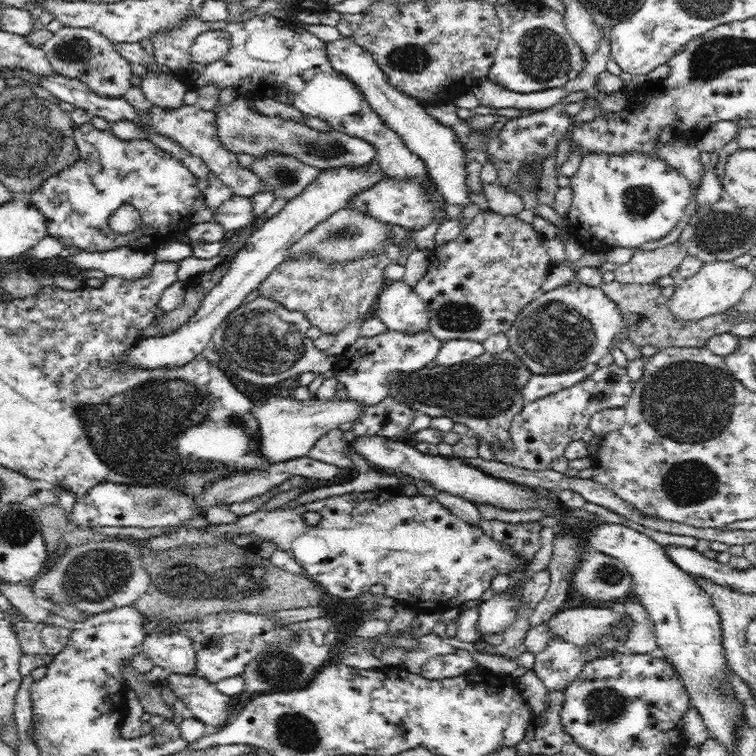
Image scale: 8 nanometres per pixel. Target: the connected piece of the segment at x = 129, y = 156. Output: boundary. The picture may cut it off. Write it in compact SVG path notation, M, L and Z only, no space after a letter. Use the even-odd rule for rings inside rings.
M90 122L75 127L73 133L78 159L49 176L40 188L31 192L29 200L44 217L48 235L58 239L64 247L77 246L80 250L90 252L104 252L118 247L137 251L156 249L184 235L185 230L192 225L190 210L202 193L198 189L198 179L180 159L148 139L120 140L112 129L100 130ZM124 204L132 204L138 210L143 227L127 234L118 234L108 225L108 218Z

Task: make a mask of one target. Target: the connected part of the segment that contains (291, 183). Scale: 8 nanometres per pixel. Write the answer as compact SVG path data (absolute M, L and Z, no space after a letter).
M269 152L254 158L249 169L261 182L259 192L272 192L274 198L296 198L314 182L322 169L284 153Z

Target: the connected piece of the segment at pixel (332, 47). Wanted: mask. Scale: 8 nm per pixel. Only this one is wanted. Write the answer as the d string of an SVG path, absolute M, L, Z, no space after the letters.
M344 37L327 42L326 52L332 68L360 87L372 109L382 117L390 129L398 133L406 146L426 163L428 174L444 202L461 205L464 208L470 202L466 186L465 152L452 127L447 127L430 116L418 99L394 88L372 53L356 44L351 38Z

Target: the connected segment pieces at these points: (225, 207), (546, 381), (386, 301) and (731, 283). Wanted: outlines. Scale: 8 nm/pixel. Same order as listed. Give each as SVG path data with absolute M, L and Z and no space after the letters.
M232 195L223 202L213 213L213 220L220 222L228 230L238 230L244 226L251 226L256 220L252 214L252 201L249 197Z
M588 364L583 370L577 372L556 375L532 375L523 389L523 403L527 405L538 398L572 387L574 384L590 378L597 368L597 364Z
M402 279L388 281L381 288L373 315L382 320L387 330L396 332L426 332L429 330L428 312L415 289Z
M732 260L704 262L696 274L685 280L680 280L674 295L668 300L668 308L676 319L691 322L721 313L726 314L739 304L744 293L752 286L754 279L752 272L746 267L736 267Z

